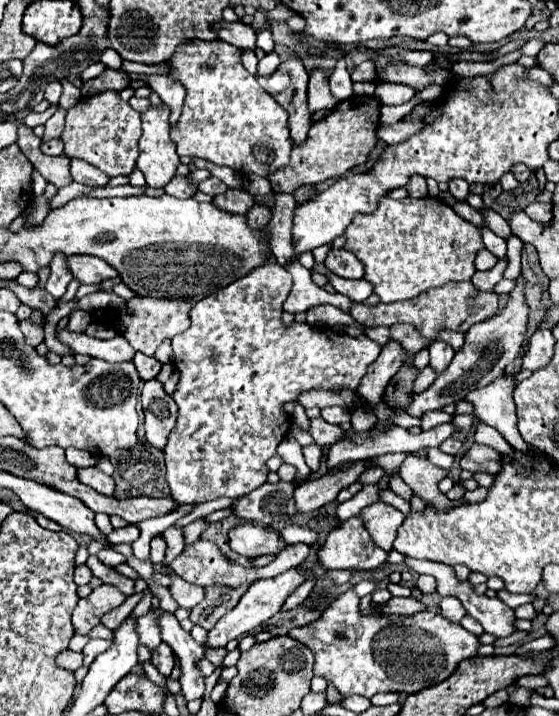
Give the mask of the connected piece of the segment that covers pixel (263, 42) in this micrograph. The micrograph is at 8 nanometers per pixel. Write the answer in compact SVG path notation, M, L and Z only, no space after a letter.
M271 26L262 30L257 35L256 46L264 50L265 53L270 53L274 50L275 42L272 38L272 28Z

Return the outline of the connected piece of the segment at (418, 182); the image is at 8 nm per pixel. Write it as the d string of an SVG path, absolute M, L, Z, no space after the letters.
M414 176L414 180L410 180L406 190L410 192L410 198L424 198L426 196L426 180L420 176Z

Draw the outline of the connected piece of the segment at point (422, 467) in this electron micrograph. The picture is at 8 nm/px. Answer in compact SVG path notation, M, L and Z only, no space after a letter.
M416 454L406 456L404 482L428 506L434 506L436 510L446 510L446 508L452 508L452 506L460 504L460 502L448 500L448 496L438 490L438 482L442 478L446 478L448 474L450 474L450 470L434 466L428 458L420 458Z

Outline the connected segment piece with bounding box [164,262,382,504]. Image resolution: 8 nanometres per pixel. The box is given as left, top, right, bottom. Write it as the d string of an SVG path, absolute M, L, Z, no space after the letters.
M268 262L216 294L196 302L190 312L192 326L172 338L174 366L180 374L176 390L172 392L178 404L178 420L164 446L164 462L170 498L176 504L202 504L222 496L240 498L260 488L270 472L266 460L276 454L278 444L290 432L290 418L284 410L284 402L296 402L304 390L312 388L356 392L366 368L378 358L382 348L364 334L352 338L328 326L310 326L306 322L284 324L280 318L284 312L282 304L290 290L290 272L276 262Z

